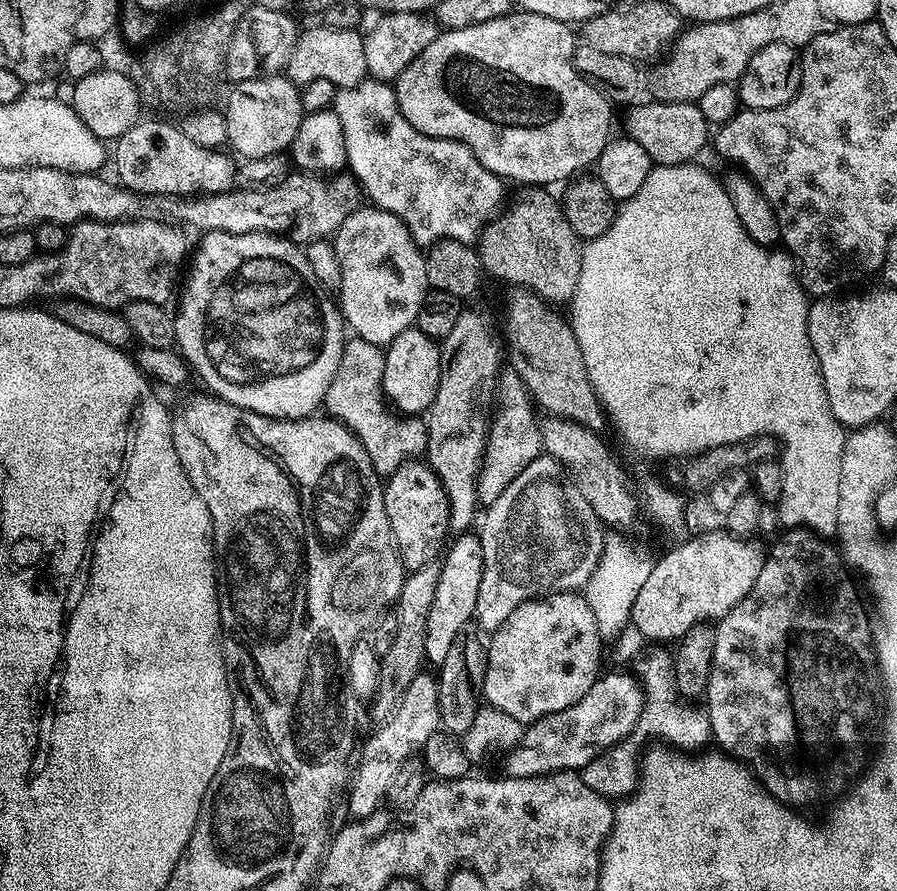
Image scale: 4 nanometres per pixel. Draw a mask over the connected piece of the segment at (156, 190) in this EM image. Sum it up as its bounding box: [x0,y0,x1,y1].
[110,118,236,196]

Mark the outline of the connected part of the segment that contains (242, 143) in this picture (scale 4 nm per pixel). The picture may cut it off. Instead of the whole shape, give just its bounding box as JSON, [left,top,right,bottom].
[222,74,306,160]

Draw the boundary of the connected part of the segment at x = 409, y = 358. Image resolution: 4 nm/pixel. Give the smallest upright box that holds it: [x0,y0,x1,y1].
[382,326,440,418]

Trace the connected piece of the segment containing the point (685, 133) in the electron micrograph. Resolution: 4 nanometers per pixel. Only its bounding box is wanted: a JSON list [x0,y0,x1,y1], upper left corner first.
[631,99,710,164]

